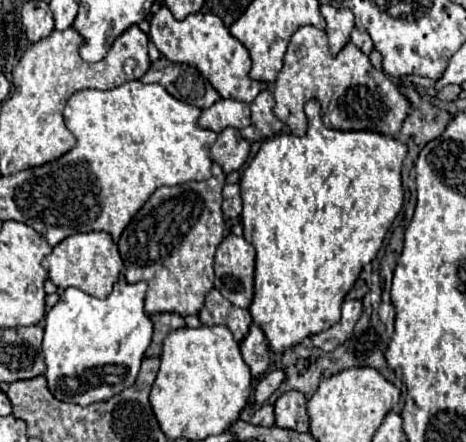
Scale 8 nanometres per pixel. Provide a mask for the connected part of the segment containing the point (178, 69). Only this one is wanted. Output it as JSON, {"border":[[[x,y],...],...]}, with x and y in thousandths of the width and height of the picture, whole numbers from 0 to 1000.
{"border":[[[339,131],[335,140],[326,140],[318,163],[300,181],[309,190],[348,190],[373,222],[429,249],[451,244],[464,226],[472,226],[472,213],[421,154],[403,145],[373,145],[356,131]]]}

